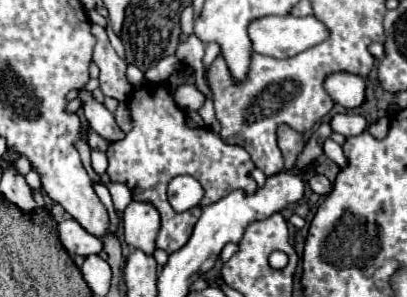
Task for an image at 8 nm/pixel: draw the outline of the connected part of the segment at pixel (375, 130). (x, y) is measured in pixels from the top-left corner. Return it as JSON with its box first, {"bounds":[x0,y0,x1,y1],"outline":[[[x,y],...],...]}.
{"bounds":[368,115,390,139],"outline":[[[382,115],[376,123],[372,123],[372,125],[368,127],[368,133],[374,135],[376,139],[384,139],[384,137],[388,135],[388,127],[390,127],[390,119],[388,119],[386,115]]]}

